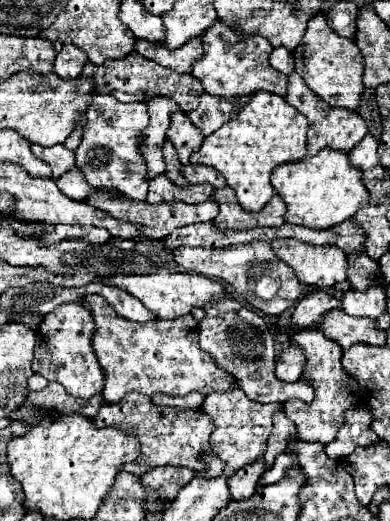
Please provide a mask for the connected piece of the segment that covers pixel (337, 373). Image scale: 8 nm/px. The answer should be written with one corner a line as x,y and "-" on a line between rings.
305,328
303,332
293,332
291,334
291,344
299,346
305,354
305,372
303,378
315,386
315,400
311,404
301,402
301,400
289,400
283,410
289,420
297,426
297,434
301,440
307,442
321,442
329,444
339,428
343,426
343,414
347,408
359,402
361,388
351,380
351,376
345,376
343,366
341,366
341,354
339,344
325,338
317,328

